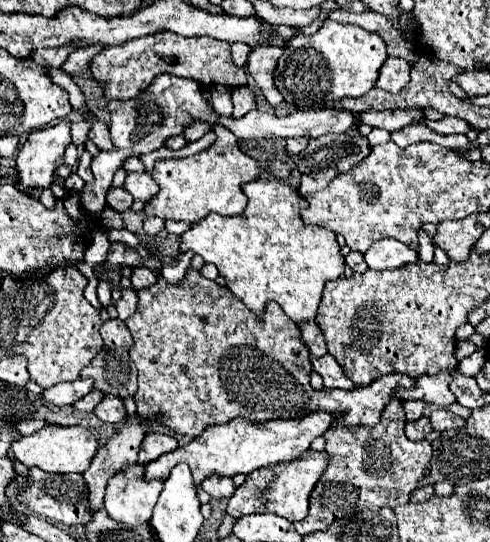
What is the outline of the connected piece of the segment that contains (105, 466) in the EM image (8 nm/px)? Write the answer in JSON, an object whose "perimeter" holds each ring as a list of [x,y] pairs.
{"perimeter":[[[130,417],[94,455],[90,467],[84,473],[86,485],[90,489],[90,509],[98,511],[104,507],[106,483],[122,467],[138,461],[138,449],[146,435],[146,419]]]}

